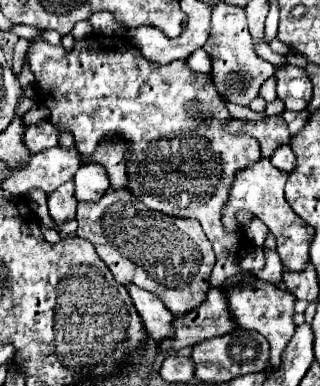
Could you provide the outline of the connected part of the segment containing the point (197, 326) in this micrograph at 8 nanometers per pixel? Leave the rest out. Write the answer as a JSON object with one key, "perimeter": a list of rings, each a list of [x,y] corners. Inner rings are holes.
{"perimeter":[[[210,288],[206,302],[198,310],[174,318],[174,336],[164,340],[164,344],[160,344],[158,350],[180,350],[184,346],[198,344],[198,340],[210,340],[228,334],[236,328],[238,324],[232,320],[232,314],[228,312],[228,300],[224,292],[218,288]]]}

